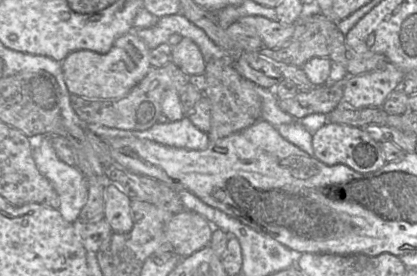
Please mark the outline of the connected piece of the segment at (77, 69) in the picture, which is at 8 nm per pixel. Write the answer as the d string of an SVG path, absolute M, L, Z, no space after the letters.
M131 33L117 38L105 54L90 50L70 53L62 62L64 82L70 94L87 98L120 99L125 97L151 68L150 49Z

